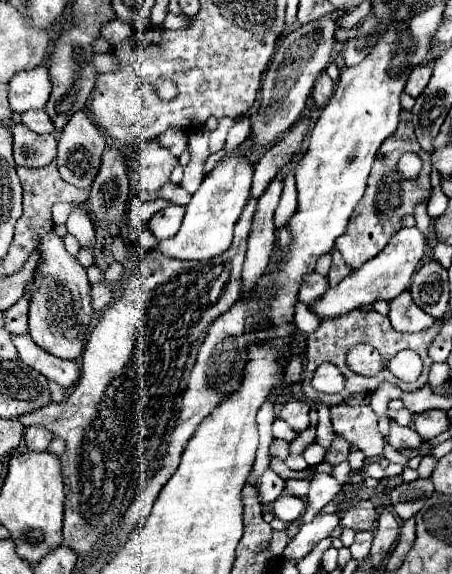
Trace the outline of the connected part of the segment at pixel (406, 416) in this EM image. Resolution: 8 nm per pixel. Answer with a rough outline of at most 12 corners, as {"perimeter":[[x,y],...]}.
{"perimeter":[[406,408],[388,410],[388,418],[400,426],[412,424],[412,414]]}

